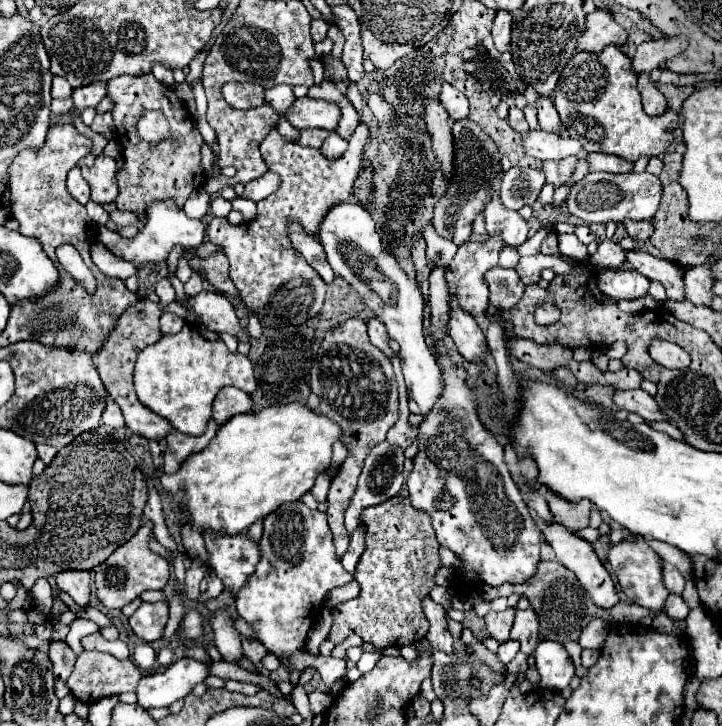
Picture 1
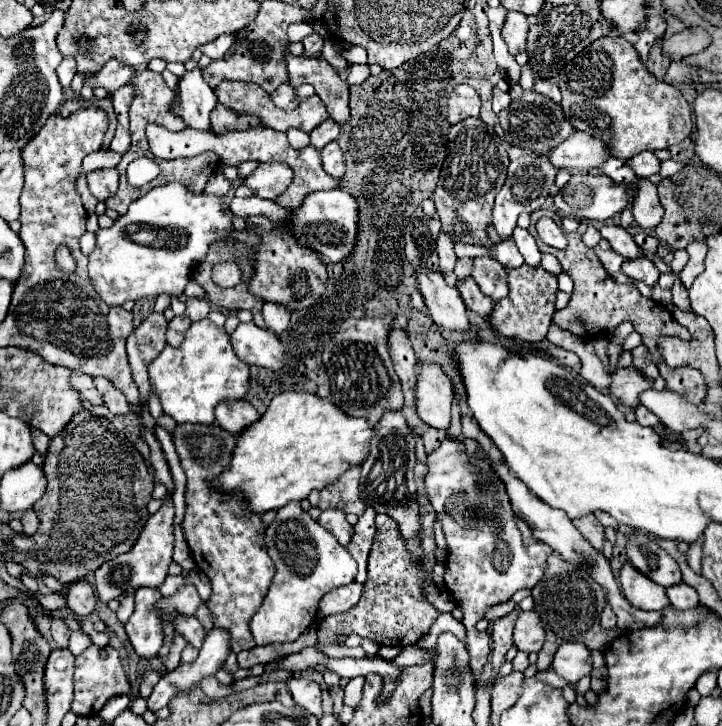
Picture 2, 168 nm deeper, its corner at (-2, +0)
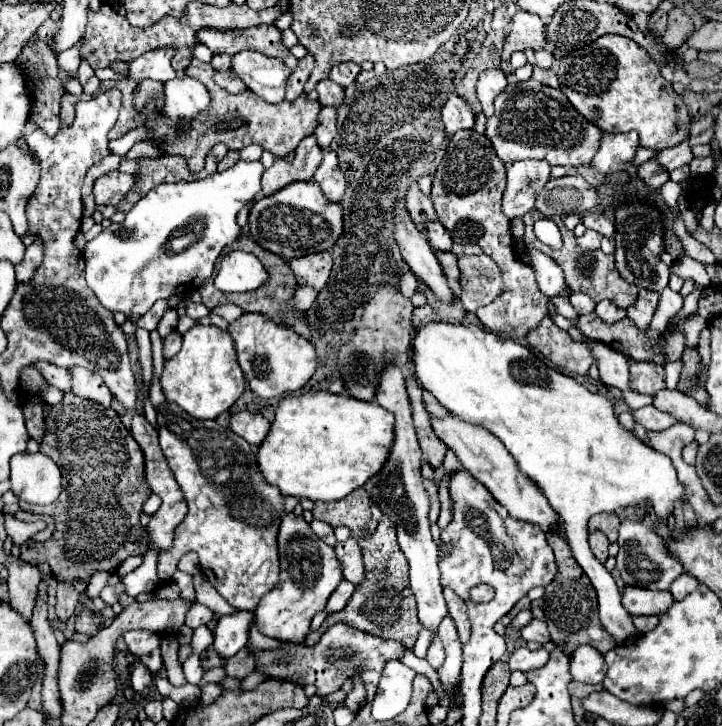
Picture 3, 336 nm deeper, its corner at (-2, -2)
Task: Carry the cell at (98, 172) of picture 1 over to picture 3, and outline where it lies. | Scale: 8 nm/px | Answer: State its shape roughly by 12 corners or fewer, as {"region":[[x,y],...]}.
{"region":[[110,172],[96,180],[96,204],[116,206],[136,178]]}

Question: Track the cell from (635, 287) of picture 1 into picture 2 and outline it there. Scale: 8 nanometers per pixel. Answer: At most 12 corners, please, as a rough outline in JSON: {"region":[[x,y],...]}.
{"region":[[648,258],[626,260],[622,272],[654,286],[660,276]]}

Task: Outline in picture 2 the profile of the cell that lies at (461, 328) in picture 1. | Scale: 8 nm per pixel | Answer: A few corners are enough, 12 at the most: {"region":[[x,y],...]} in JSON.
{"region":[[440,272],[416,278],[434,324],[468,332],[460,292]]}

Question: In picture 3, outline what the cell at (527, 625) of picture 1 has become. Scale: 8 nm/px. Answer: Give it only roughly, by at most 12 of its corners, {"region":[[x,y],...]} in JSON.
{"region":[[532,620],[522,630],[526,642],[546,644],[550,634],[546,622]]}

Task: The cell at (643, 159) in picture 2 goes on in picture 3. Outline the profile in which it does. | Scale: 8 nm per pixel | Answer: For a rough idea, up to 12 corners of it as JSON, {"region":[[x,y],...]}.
{"region":[[688,140],[658,154],[660,164],[670,172],[690,164]]}

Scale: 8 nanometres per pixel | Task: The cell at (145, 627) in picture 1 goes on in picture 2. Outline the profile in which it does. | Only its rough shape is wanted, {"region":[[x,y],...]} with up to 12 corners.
{"region":[[136,590],[126,634],[138,656],[152,658],[163,644],[154,604],[162,594]]}

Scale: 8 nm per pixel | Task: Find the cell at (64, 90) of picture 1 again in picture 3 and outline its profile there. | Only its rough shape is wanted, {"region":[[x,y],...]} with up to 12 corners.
{"region":[[80,44],[58,54],[58,66],[68,76],[76,76],[80,66]]}

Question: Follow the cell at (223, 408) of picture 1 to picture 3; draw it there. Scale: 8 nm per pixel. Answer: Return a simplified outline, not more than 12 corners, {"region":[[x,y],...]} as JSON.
{"region":[[238,412],[230,428],[248,444],[260,446],[270,422],[260,414]]}

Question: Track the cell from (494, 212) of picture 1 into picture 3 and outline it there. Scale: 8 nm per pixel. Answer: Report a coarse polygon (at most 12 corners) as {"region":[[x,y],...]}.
{"region":[[528,250],[538,288],[548,298],[570,294],[552,258]]}

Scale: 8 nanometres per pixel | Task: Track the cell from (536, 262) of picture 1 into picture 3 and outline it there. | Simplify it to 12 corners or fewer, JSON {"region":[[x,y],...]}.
{"region":[[474,130],[452,136],[430,198],[456,244],[478,244],[502,292],[476,310],[522,342],[548,316],[500,204],[506,166]]}

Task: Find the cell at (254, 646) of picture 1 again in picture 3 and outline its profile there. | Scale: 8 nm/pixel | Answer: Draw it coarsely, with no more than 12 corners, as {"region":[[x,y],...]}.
{"region":[[244,648],[226,658],[226,676],[246,678],[254,672],[252,652]]}

